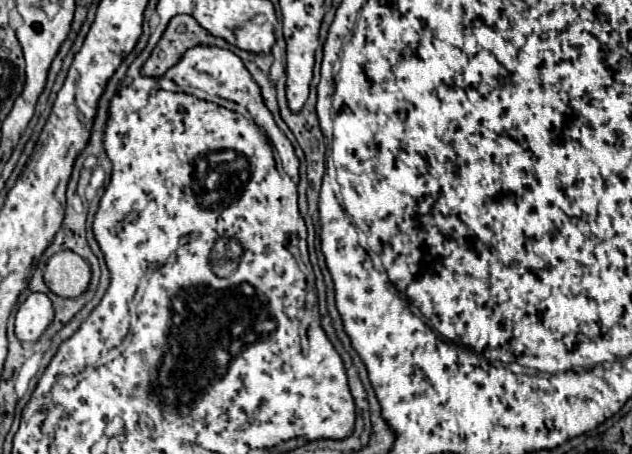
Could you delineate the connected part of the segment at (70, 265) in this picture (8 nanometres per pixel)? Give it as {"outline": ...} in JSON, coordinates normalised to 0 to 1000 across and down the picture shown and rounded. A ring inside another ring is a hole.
{"outline":[[[100,551],[84,559],[71,590],[71,626],[97,656],[128,652],[144,621],[141,581],[119,555]]]}

